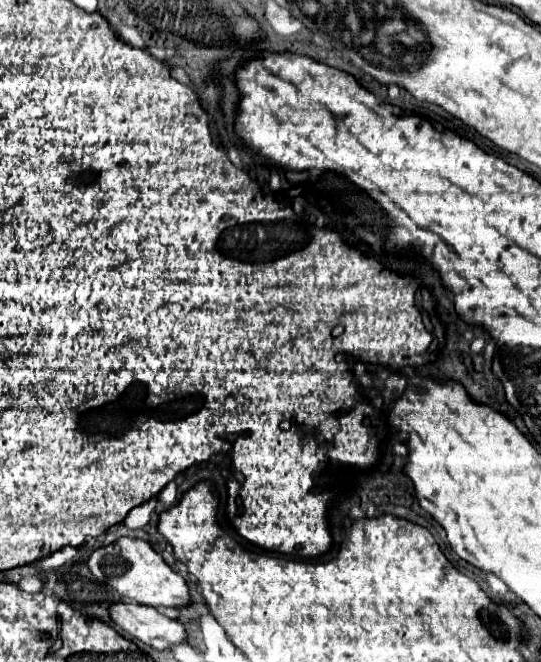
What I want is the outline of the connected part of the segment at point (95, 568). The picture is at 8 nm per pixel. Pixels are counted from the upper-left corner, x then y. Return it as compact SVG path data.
M121 537L115 543L109 543L105 547L95 549L89 559L87 567L93 573L93 577L105 585L111 585L119 595L151 605L151 607L183 607L189 603L189 589L185 579L175 573L159 553L153 551L153 547L143 539L133 537Z

